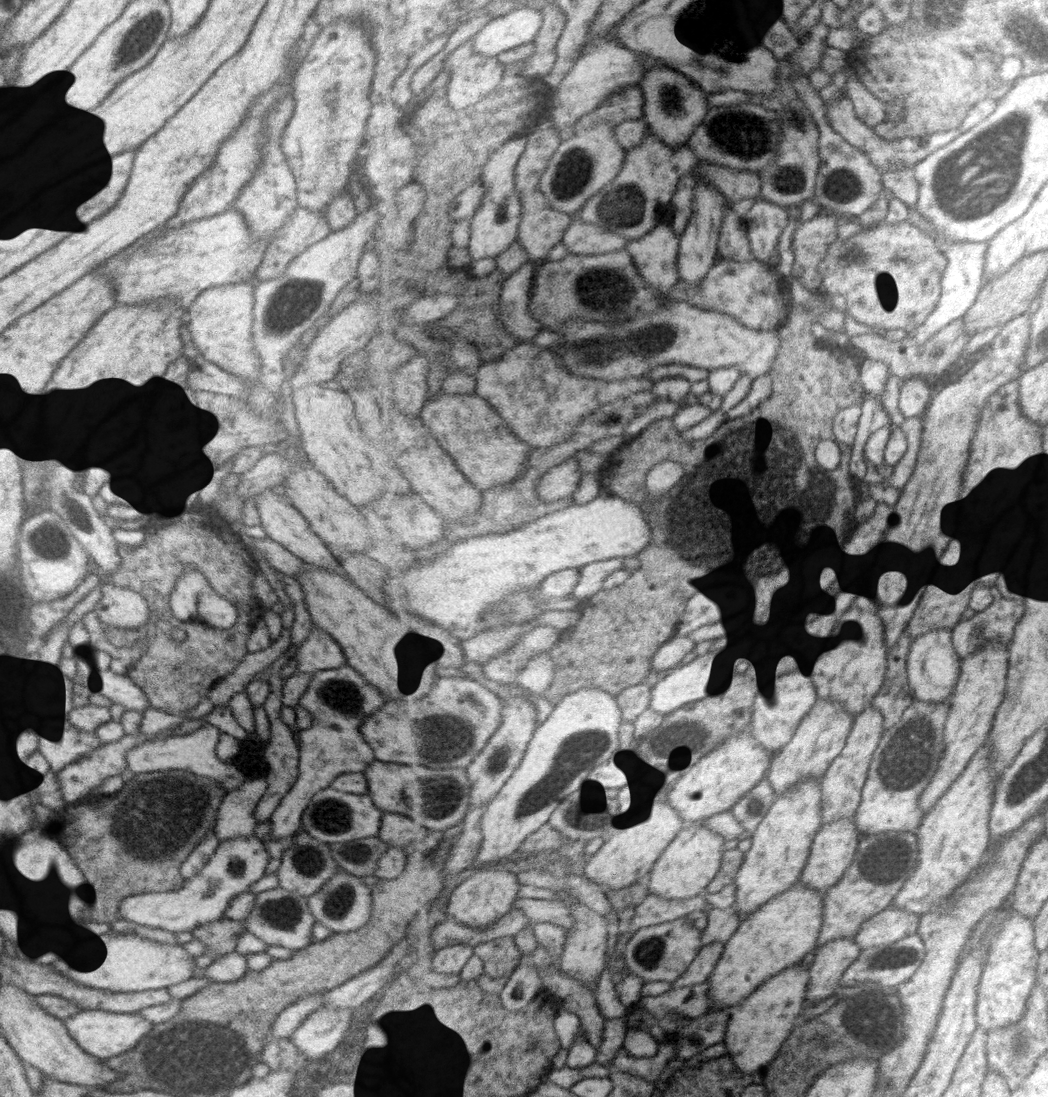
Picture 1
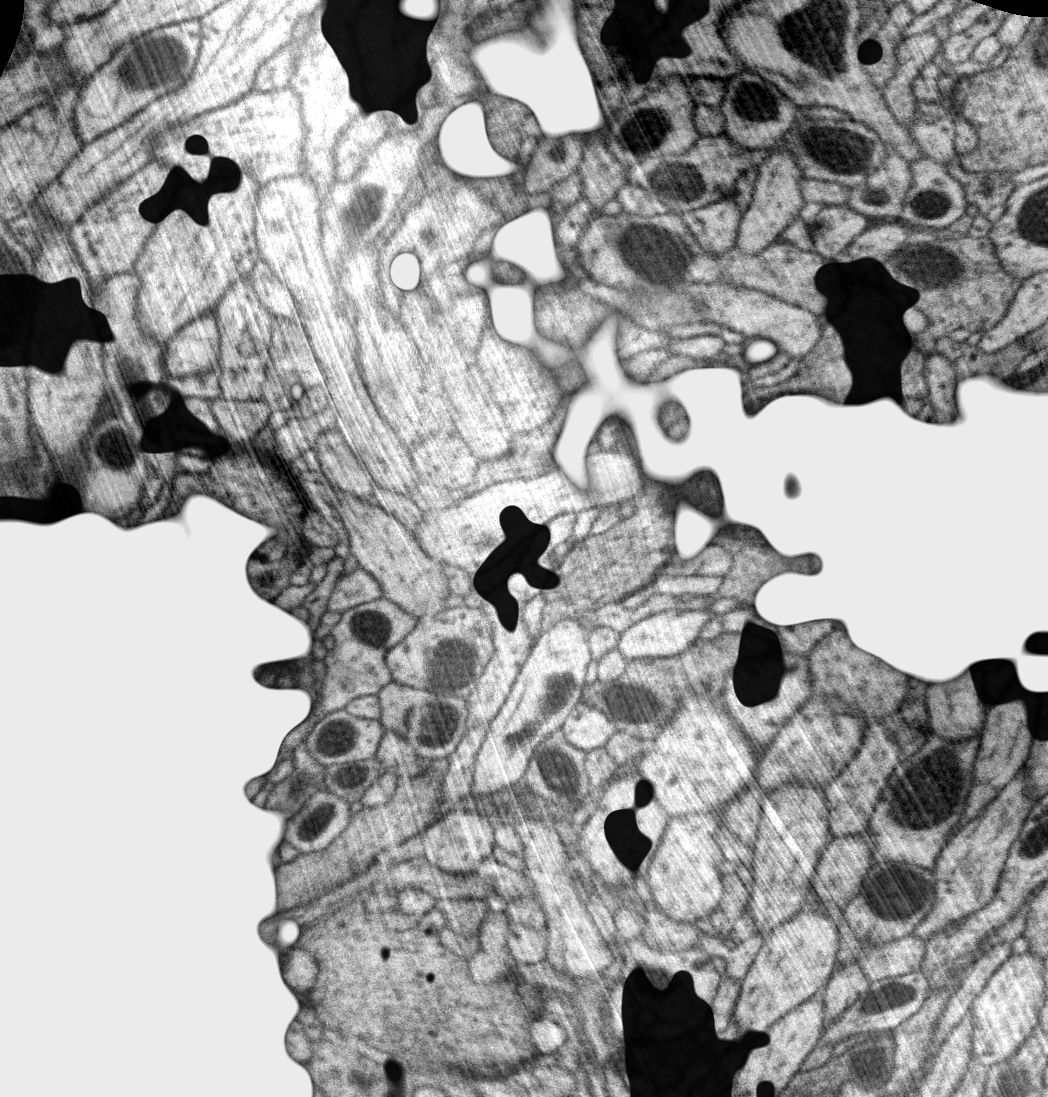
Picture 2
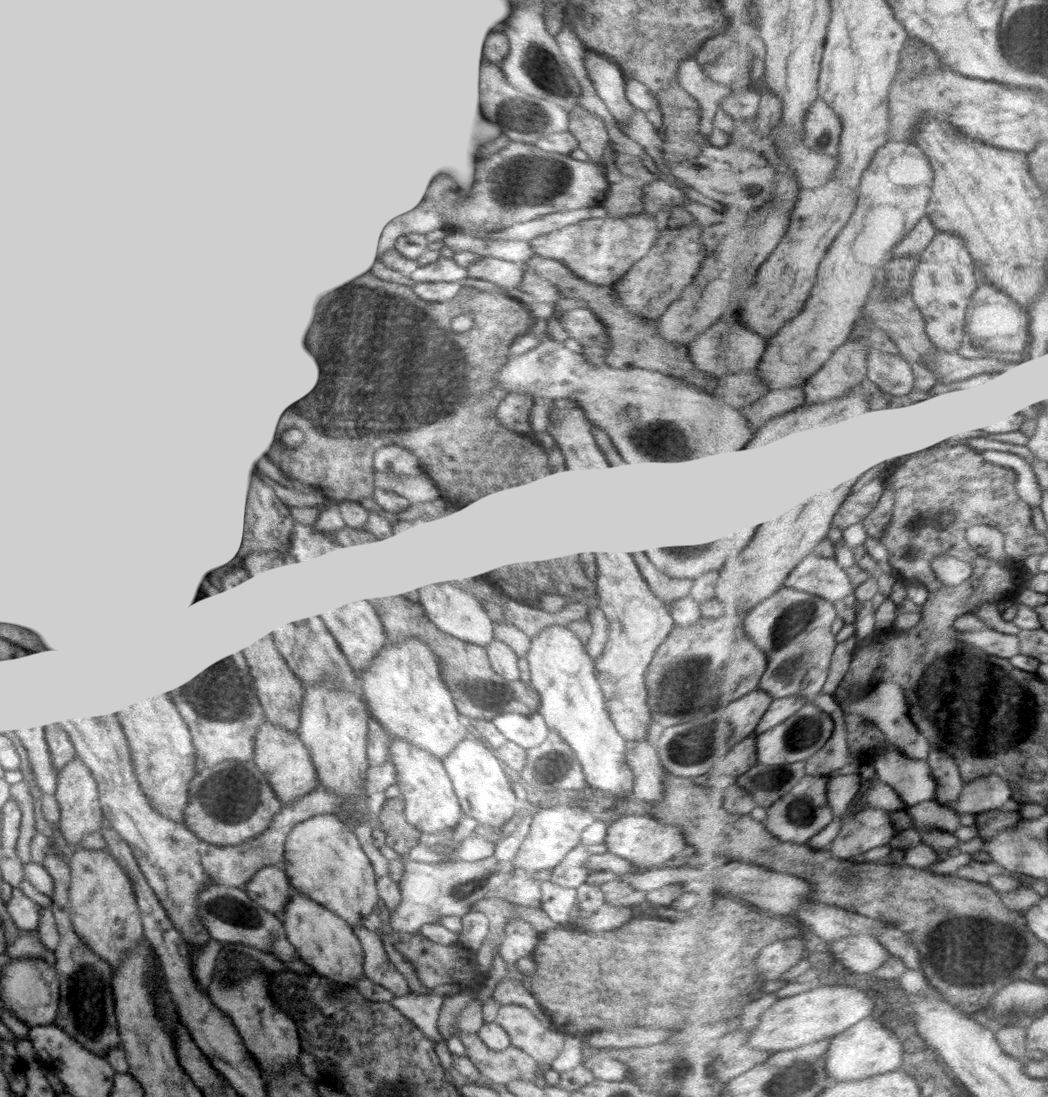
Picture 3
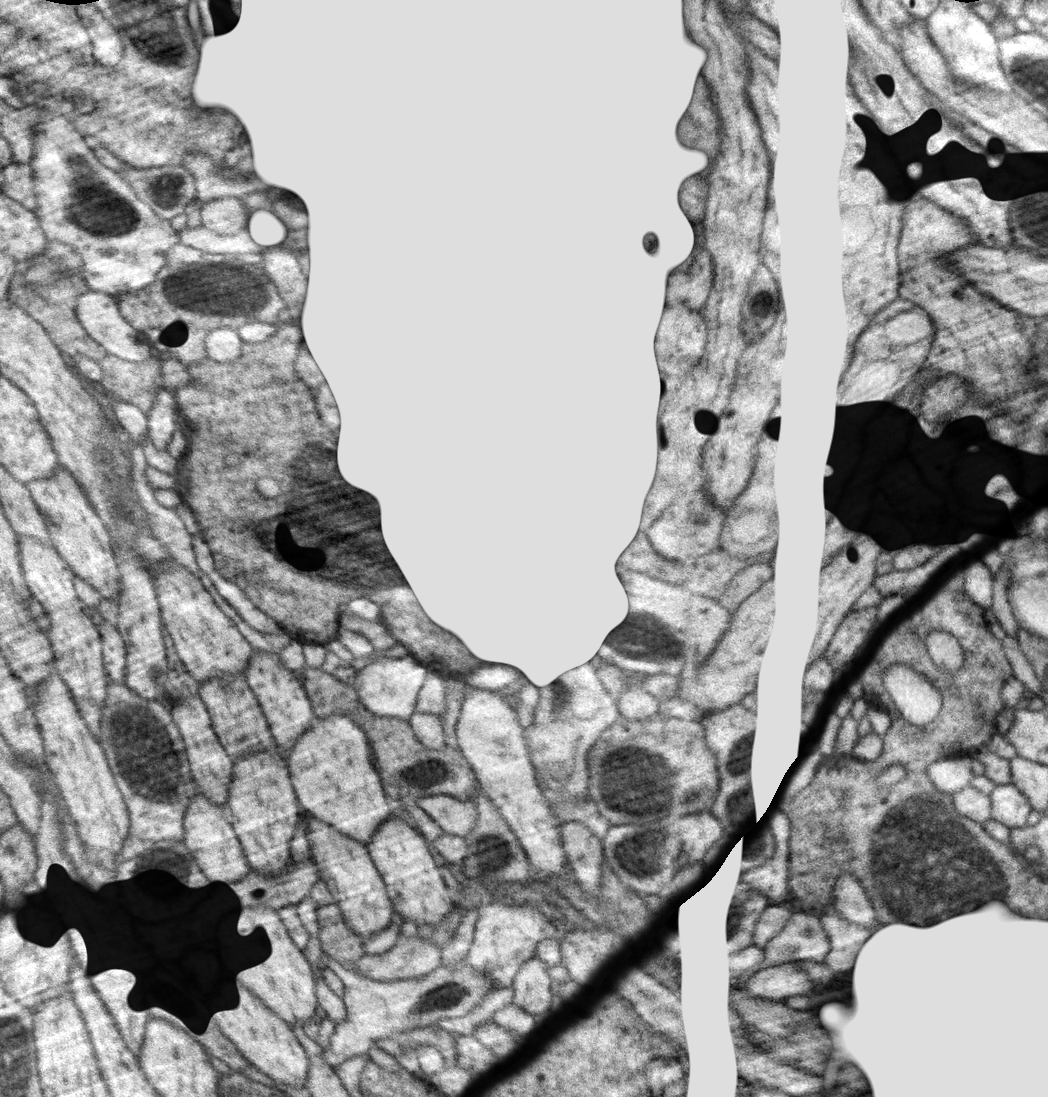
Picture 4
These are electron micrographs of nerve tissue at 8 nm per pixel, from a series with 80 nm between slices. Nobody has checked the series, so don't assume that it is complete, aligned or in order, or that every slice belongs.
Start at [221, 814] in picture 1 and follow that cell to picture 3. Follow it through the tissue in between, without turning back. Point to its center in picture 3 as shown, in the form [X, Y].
[884, 703]

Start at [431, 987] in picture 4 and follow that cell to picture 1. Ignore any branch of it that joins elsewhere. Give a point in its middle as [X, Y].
[666, 950]

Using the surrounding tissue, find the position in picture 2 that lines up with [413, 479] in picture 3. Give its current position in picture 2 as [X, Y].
[681, 573]

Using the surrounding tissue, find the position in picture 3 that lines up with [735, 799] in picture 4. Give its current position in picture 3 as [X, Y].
[781, 666]

